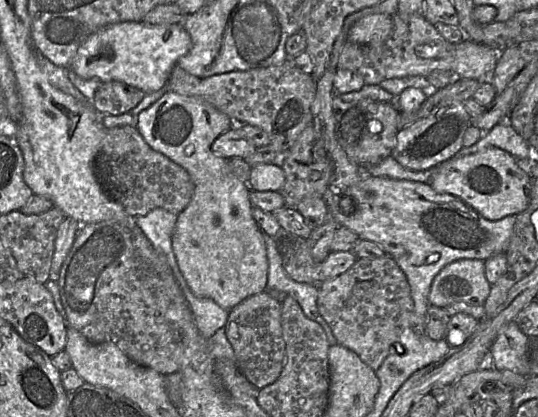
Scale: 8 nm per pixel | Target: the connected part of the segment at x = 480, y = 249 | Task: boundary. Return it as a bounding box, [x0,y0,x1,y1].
[336,175,516,333]

